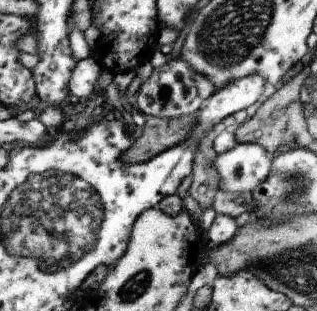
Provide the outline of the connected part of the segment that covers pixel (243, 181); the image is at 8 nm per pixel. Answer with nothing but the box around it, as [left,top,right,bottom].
[210,144,274,194]

